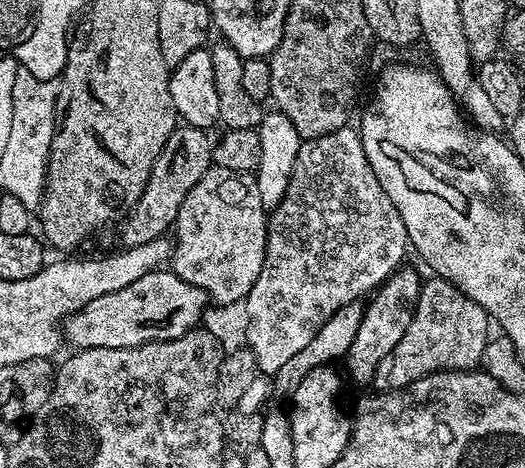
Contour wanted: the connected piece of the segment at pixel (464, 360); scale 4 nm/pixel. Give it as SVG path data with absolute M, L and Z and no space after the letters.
M435 276L426 280L431 283L431 290L435 290L435 298L431 298L431 290L421 288L411 312L409 328L405 328L405 336L401 336L389 356L377 364L373 383L376 391L401 390L427 374L435 374L439 370L470 370L483 362L489 341L486 312L468 294L459 298L459 294L455 294L458 288L451 290L454 284L443 290L443 278L439 277L439 286L435 286Z

